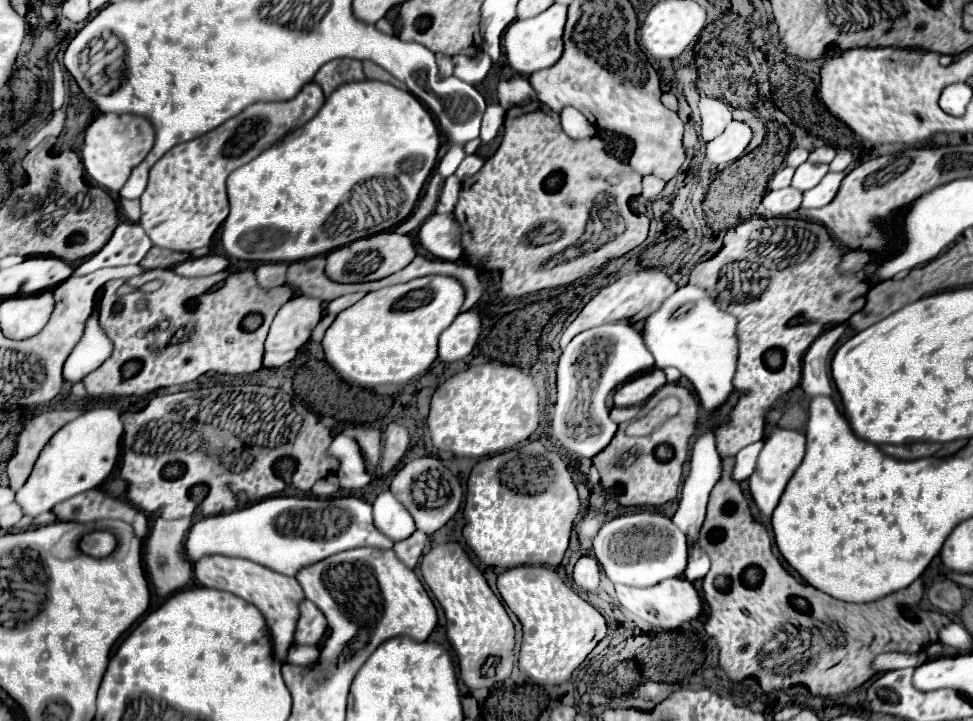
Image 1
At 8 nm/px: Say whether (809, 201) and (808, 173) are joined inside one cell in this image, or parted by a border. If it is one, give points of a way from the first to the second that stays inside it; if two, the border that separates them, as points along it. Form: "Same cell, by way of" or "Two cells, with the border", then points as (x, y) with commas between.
Two cells, with the border (803, 193), (817, 186), (829, 171)

